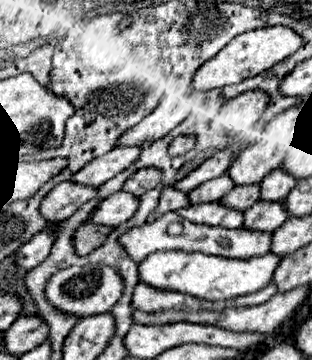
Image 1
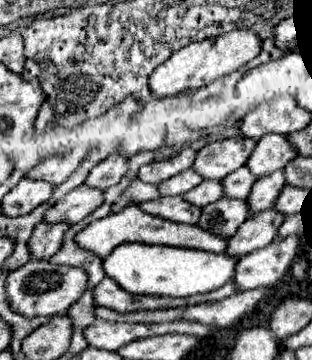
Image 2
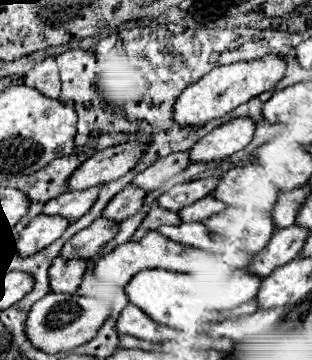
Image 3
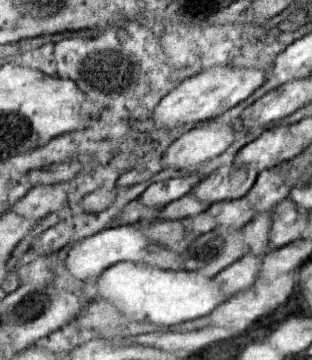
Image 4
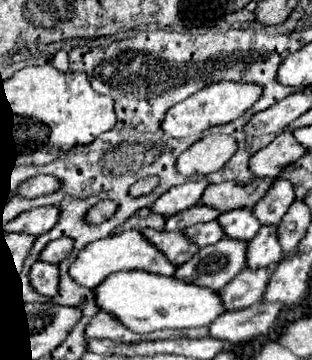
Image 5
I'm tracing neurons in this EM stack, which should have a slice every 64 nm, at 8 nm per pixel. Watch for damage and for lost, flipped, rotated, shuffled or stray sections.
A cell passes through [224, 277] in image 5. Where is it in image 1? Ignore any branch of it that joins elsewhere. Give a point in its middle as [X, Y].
[265, 217]

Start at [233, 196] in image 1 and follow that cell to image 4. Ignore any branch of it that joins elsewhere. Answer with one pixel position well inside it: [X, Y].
[203, 223]

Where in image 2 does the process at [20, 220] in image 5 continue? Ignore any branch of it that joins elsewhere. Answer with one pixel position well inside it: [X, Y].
[54, 171]

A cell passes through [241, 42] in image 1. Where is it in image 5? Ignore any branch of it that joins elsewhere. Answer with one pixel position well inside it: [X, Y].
[215, 106]

